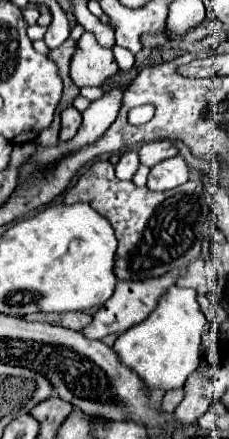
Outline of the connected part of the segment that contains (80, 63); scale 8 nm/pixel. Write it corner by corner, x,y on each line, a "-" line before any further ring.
85,31
79,39
77,51
71,61
71,79
77,87
101,87
117,73
117,63
111,49
101,47
93,33

